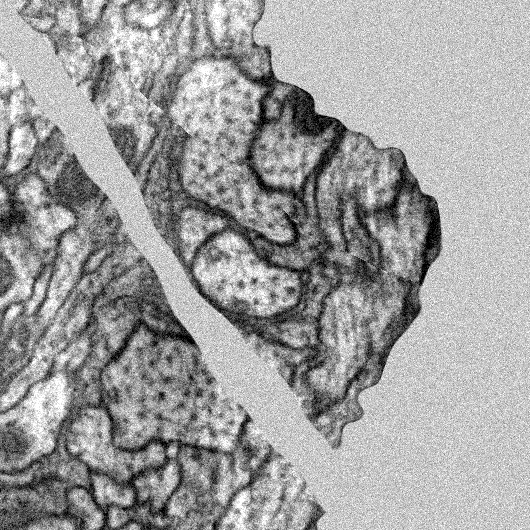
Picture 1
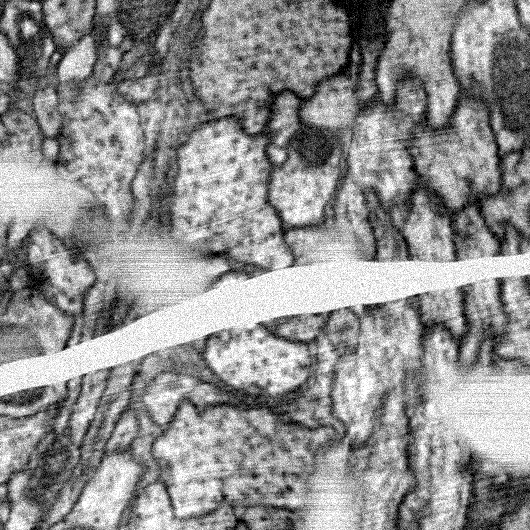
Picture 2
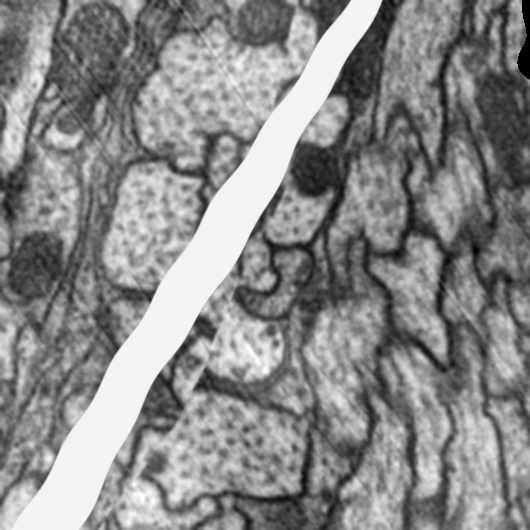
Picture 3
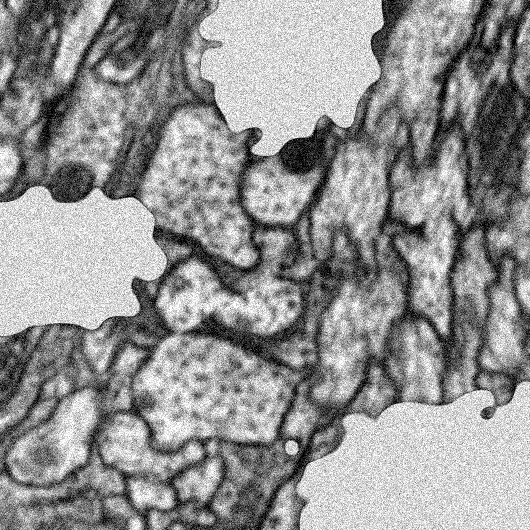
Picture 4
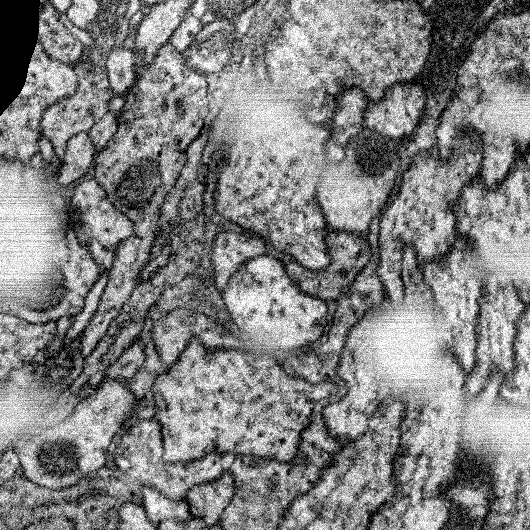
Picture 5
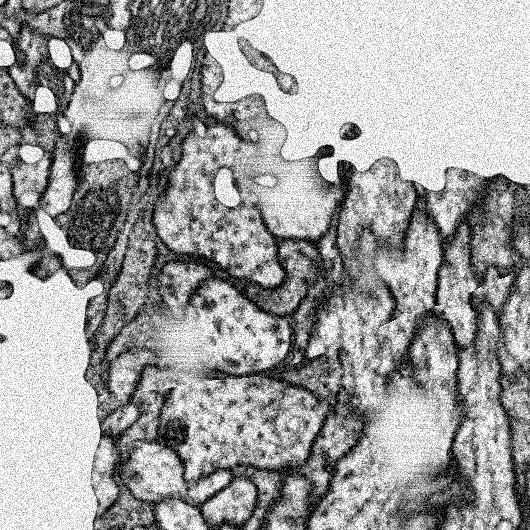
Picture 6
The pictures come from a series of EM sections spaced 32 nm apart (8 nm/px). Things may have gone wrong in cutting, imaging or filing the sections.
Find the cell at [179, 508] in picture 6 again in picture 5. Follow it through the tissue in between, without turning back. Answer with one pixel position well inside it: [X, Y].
[158, 508]

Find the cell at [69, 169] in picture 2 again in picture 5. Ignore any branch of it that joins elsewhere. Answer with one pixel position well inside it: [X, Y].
[167, 108]

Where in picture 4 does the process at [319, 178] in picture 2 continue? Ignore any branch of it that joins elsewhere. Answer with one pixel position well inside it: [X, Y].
[275, 192]

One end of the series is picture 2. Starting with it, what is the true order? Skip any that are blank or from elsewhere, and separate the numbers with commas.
2, 5, 1, 4, 3, 6

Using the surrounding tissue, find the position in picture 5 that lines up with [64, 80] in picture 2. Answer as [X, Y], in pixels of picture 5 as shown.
[142, 40]

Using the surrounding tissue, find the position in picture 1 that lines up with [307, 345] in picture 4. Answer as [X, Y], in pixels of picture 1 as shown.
[308, 327]

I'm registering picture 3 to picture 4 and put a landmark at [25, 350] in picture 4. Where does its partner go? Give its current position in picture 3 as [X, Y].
[7, 423]

